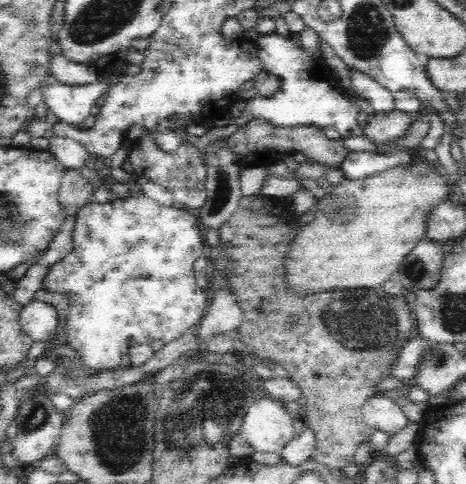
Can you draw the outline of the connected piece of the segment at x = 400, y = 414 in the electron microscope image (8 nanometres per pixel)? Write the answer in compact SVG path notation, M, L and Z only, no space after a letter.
M382 393L373 395L364 403L361 415L365 423L373 430L389 432L392 435L409 423L402 408Z

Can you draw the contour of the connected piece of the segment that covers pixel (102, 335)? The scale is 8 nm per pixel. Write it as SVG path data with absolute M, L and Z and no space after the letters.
M132 196L120 198L111 203L98 204L92 200L87 206L84 206L76 215L74 226L73 244L74 249L63 260L56 262L54 267L48 272L46 278L42 282L42 288L50 292L61 292L68 296L68 314L65 318L64 329L66 330L67 344L74 349L78 355L76 358L82 362L88 370L93 373L103 370L118 369L122 356L128 355L132 346L140 346L140 344L150 344L153 340L161 340L166 344L174 342L181 338L190 326L197 326L202 320L210 301L210 291L201 289L194 276L193 264L203 256L203 239L204 233L199 225L198 218L192 214L188 214L186 210L177 210L176 208L167 208L146 196Z

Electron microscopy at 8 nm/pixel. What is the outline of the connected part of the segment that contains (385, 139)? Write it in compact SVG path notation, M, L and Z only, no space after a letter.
M394 108L390 112L376 111L370 114L362 131L368 140L381 145L402 138L412 123L410 114Z

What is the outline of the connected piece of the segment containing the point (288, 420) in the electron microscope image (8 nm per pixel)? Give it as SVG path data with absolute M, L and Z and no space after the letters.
M265 396L260 400L254 399L246 411L240 432L246 443L256 452L276 452L281 450L294 438L294 414L285 408L285 404Z

